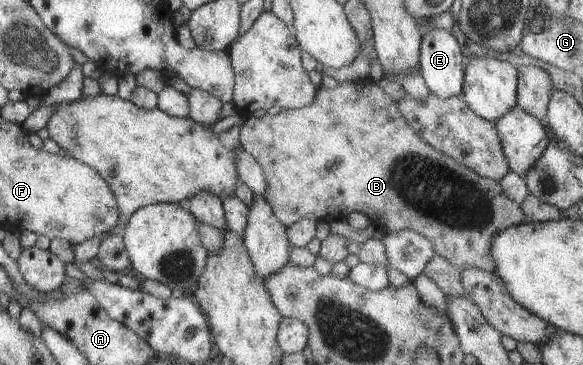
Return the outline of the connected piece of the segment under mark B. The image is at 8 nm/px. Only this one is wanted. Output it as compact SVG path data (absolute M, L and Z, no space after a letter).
M367 79L364 81L341 82L338 88L324 88L319 86L316 100L310 106L305 106L301 109L283 109L280 114L266 115L258 118L253 114L245 116L245 122L241 125L241 146L246 149L264 168L266 173L266 188L265 197L273 205L274 212L278 218L287 226L292 226L300 222L302 218L310 218L318 222L330 222L333 220L343 220L353 212L365 214L370 220L371 225L381 230L383 234L398 232L401 230L414 230L426 240L430 240L434 252L445 258L454 268L458 270L466 270L466 268L478 268L482 272L494 271L494 260L490 258L490 238L508 228L508 226L516 226L525 222L524 214L520 210L520 206L510 200L508 196L503 194L502 187L499 181L481 177L473 170L458 164L452 158L444 156L442 152L434 150L428 146L424 140L418 138L418 134L410 128L410 125L402 118L401 111L397 107L397 103L387 94L382 88L378 87L373 80Z

